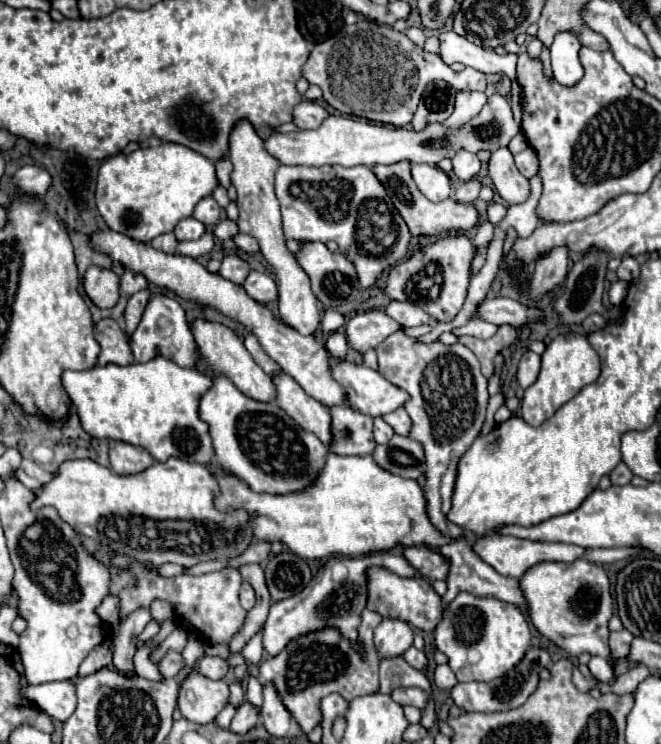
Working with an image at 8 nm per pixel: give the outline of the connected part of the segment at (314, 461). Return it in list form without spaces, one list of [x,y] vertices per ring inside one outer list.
[[[213,376],[211,390],[201,396],[199,416],[209,424],[215,454],[217,454],[221,468],[243,478],[255,492],[289,494],[289,492],[297,492],[297,490],[309,486],[311,480],[319,474],[319,470],[325,462],[325,456],[329,454],[329,450],[317,436],[303,432],[303,428],[299,428],[299,424],[295,424],[295,420],[291,420],[291,416],[287,416],[275,402],[257,402],[257,400],[245,396],[225,376]]]

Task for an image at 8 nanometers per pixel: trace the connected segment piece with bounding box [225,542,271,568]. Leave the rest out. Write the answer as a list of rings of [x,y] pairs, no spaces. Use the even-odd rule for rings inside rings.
[[[253,542],[243,554],[239,554],[239,556],[235,556],[231,560],[225,560],[225,564],[233,566],[233,568],[239,568],[239,566],[251,564],[251,562],[265,564],[269,560],[269,548],[271,548],[269,542]]]

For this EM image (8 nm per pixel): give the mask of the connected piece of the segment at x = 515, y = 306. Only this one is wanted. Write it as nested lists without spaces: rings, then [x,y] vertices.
[[[485,298],[477,304],[473,318],[481,318],[481,320],[497,324],[497,326],[501,326],[501,324],[525,326],[525,324],[531,324],[533,320],[541,318],[541,310],[523,306],[509,298],[493,298],[493,300]]]

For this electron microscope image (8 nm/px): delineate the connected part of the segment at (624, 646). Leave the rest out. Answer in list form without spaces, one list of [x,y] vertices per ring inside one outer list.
[[[627,630],[611,632],[611,636],[609,636],[609,646],[611,646],[611,650],[613,650],[615,656],[627,656],[627,654],[629,654],[631,640],[633,640],[633,634],[627,632]]]

